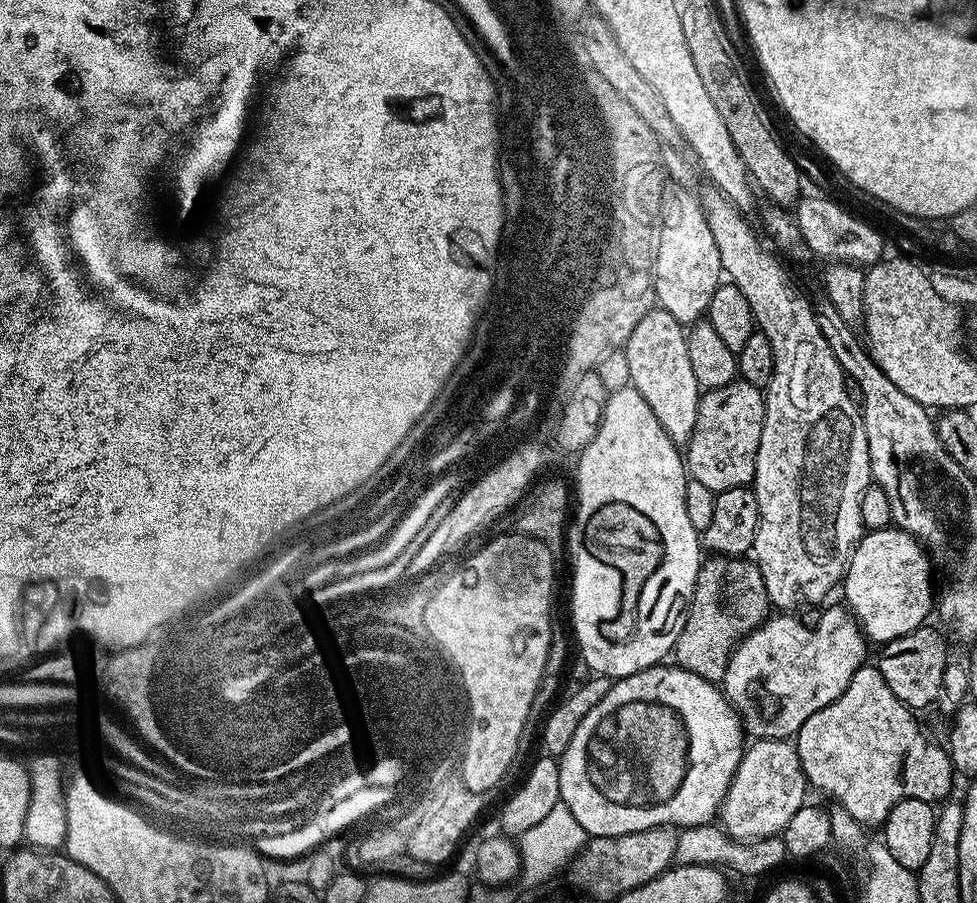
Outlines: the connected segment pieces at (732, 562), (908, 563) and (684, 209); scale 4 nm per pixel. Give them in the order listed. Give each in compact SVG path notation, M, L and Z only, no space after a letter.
M709 555L700 565L692 604L688 607L688 617L682 626L682 634L678 634L678 642L674 649L675 663L690 670L690 674L698 674L698 678L706 678L711 684L719 685L726 674L726 666L730 666L730 658L741 640L769 619L768 604L770 598L766 594L766 582L762 582L762 574L755 562L740 556Z
M887 527L865 531L848 559L842 581L843 603L860 623L865 637L876 646L889 644L894 638L910 634L934 612L934 565L924 551L924 545L901 528Z
M668 186L663 189L658 231L660 241L656 255L656 271L652 273L656 287L656 304L663 311L674 314L677 325L691 326L707 313L710 298L714 298L714 290L722 283L717 243L714 242L713 231L710 230L706 214L693 191L677 186Z

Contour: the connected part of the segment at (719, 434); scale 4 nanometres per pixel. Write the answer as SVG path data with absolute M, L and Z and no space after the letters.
M737 378L726 386L718 386L718 390L704 392L700 397L700 405L696 411L696 421L692 423L692 436L686 445L686 472L691 479L702 482L710 491L719 493L730 490L732 487L748 486L756 479L756 455L758 454L758 442L762 438L762 426L764 425L764 392L761 389L750 386L750 382Z

